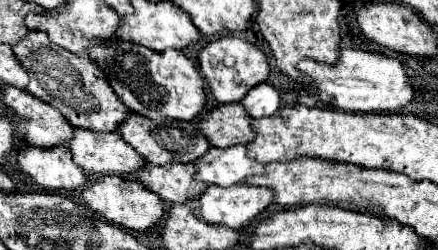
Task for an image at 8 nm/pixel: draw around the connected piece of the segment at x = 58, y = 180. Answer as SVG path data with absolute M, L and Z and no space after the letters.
M23 145L17 149L17 163L21 171L31 175L33 181L45 189L79 189L87 181L67 147L43 149Z

